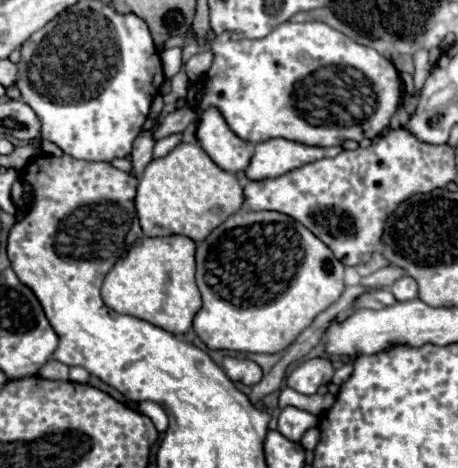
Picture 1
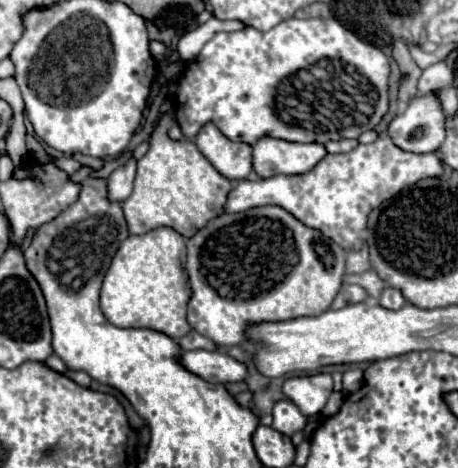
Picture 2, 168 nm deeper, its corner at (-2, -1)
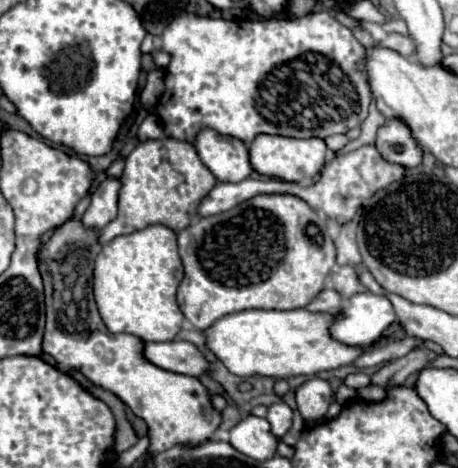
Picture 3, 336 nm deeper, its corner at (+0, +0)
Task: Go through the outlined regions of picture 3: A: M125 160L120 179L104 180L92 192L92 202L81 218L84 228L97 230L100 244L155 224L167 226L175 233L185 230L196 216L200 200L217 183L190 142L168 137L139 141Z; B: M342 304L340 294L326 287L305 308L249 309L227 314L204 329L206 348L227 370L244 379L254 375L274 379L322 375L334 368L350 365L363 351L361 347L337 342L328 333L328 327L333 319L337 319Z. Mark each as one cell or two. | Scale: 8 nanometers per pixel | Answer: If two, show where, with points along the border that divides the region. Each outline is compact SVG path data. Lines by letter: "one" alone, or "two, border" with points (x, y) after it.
A: two, border (119, 179), (116, 217), (98, 232)
B: two, border (304, 309), (312, 312), (334, 312), (336, 314)

